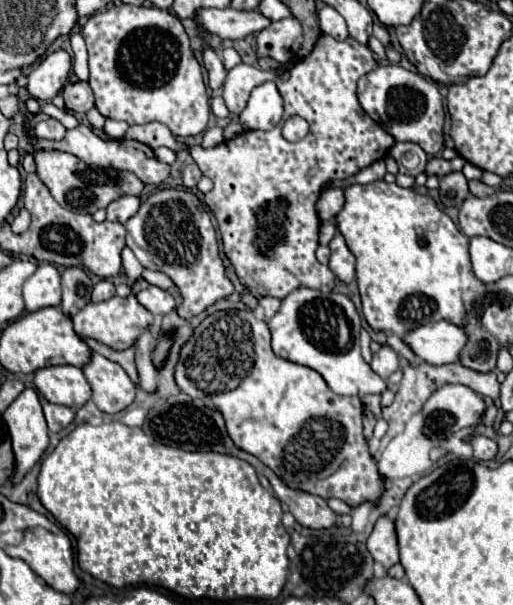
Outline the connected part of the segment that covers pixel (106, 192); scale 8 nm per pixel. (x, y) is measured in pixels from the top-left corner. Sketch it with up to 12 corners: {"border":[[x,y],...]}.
{"border":[[36,152],[38,176],[70,212],[94,214],[146,186],[126,170]]}

